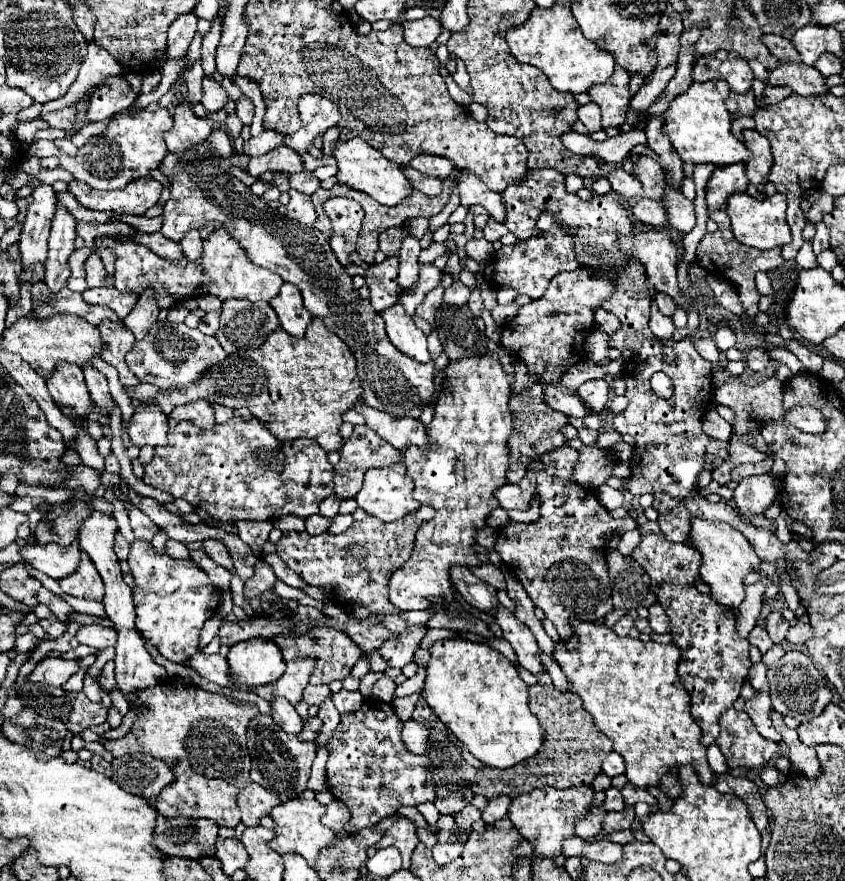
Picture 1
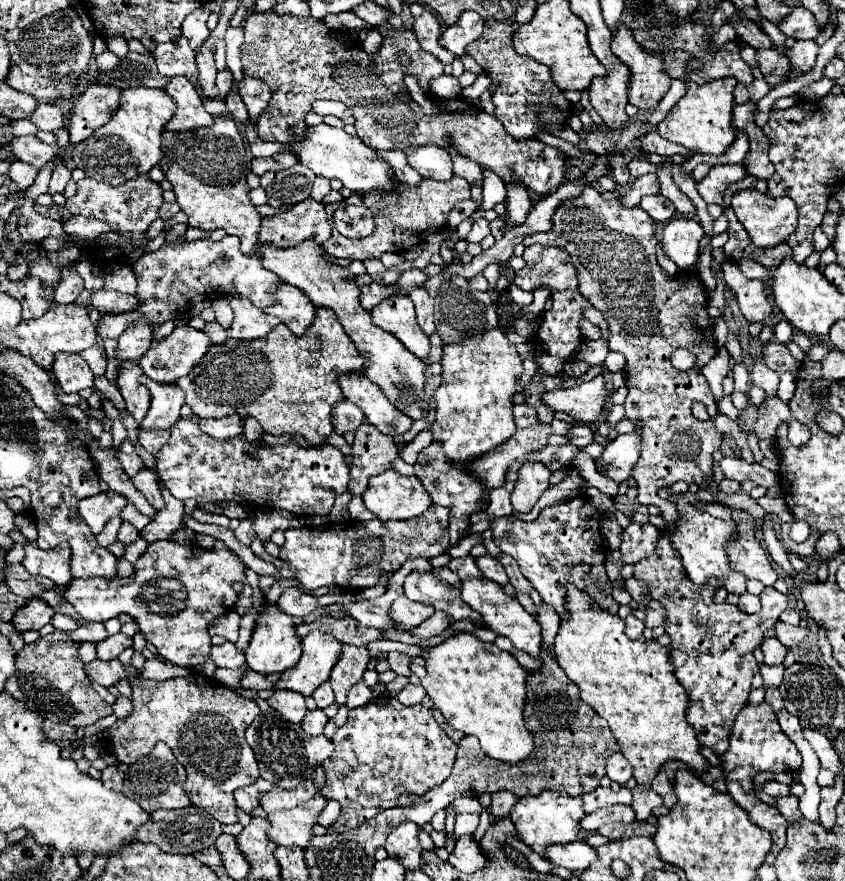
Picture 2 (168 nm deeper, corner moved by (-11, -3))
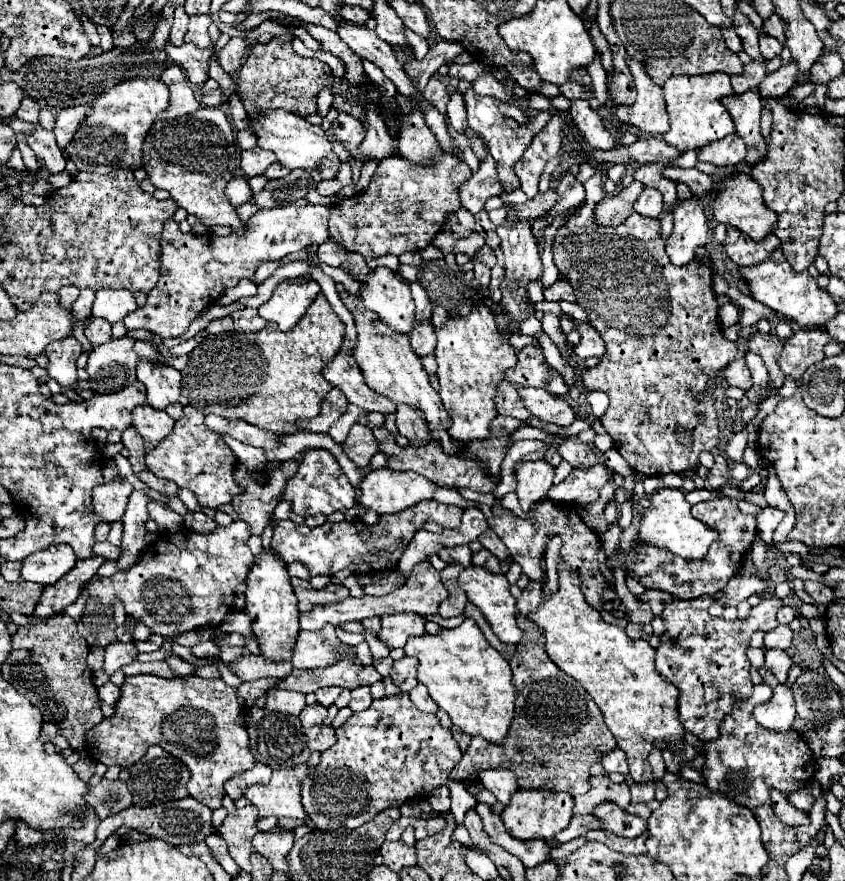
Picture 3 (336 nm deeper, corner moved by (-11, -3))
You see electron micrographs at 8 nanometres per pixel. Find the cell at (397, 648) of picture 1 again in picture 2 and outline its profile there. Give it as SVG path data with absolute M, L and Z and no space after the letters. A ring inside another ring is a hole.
M435 612L431 618L427 618L421 626L417 626L417 628L413 628L413 636L417 636L417 638L431 638L431 636L437 636L437 634L441 634L445 628L449 626L449 616L445 614L445 612Z

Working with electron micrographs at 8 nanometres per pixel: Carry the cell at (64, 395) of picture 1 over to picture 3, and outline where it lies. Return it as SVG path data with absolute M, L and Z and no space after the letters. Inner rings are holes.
M67 336L65 340L55 340L45 348L45 354L49 358L47 374L61 386L75 386L77 384L77 356L83 352L81 344L75 336Z

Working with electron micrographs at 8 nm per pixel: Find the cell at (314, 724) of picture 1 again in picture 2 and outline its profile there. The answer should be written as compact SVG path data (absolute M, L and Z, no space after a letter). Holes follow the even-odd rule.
M317 708L317 710L309 710L309 712L305 714L301 726L303 726L303 730L305 730L309 736L319 736L319 734L323 734L323 728L325 728L327 720L329 720L329 718L323 714L323 710Z

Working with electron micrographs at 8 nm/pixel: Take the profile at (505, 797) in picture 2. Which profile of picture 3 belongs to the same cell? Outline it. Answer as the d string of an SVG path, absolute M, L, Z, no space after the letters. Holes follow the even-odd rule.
M485 770L481 772L481 782L491 790L501 804L509 804L511 796L517 792L517 776L507 770Z

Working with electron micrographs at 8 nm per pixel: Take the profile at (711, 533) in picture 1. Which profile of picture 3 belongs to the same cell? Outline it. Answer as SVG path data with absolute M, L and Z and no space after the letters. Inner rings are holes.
M659 488L649 496L649 502L651 502L651 508L641 510L641 526L639 526L637 540L659 548L669 548L671 552L683 556L685 560L691 560L691 558L703 560L711 542L717 538L717 534L705 528L705 524L701 524L691 516L691 506L685 500L685 494L673 488Z

